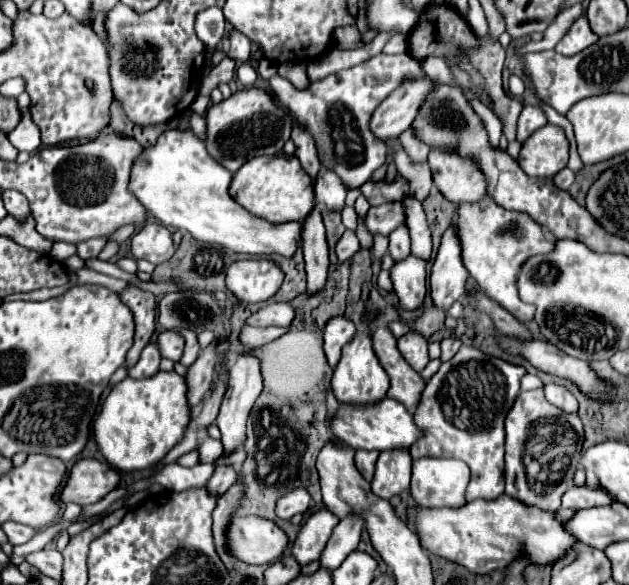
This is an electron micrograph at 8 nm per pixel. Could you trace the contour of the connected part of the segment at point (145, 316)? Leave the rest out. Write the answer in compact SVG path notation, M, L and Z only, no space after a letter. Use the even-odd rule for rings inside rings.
M128 283L128 287L120 293L122 303L126 303L134 315L134 343L126 355L126 365L132 367L140 351L148 345L150 337L156 333L156 297L144 289L140 289L134 283Z

